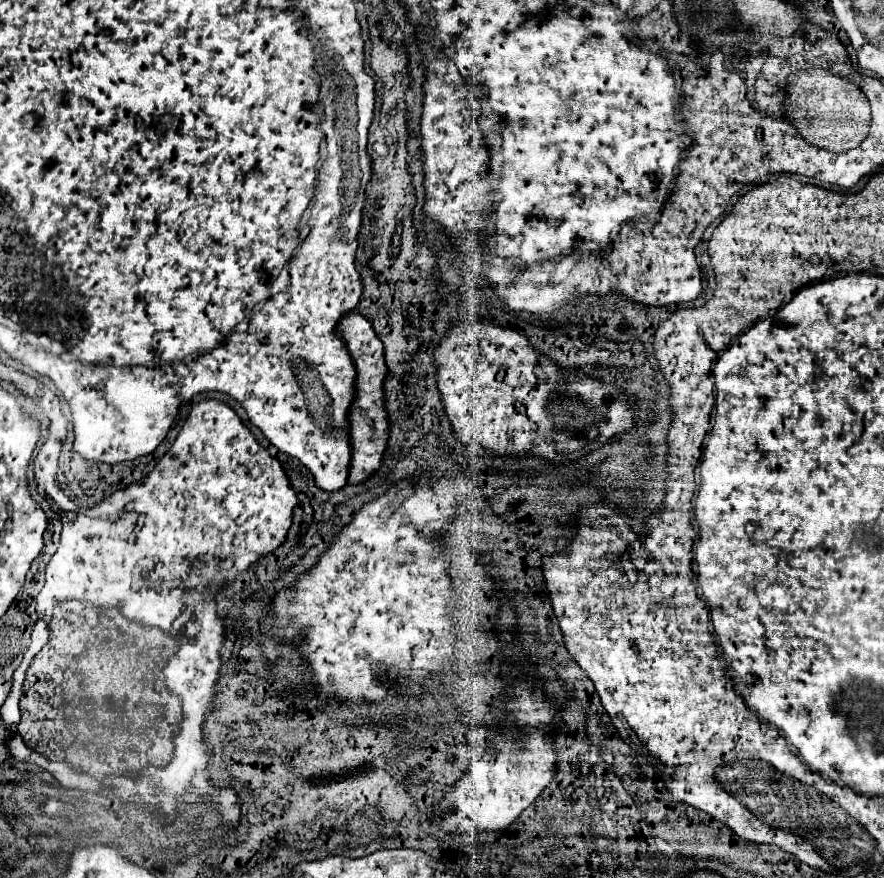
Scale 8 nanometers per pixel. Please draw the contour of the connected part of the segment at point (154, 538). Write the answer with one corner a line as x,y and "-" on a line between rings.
25,373
25,395
37,395
37,397
41,397
41,399
43,399
43,411
45,411
45,415
47,415
49,421
51,421
51,423
49,423
49,437
47,437
45,445
41,447
41,451
39,451
39,455
37,455
37,459
35,459
35,479
37,479
39,487
45,489
45,493
47,493
65,513
75,513
75,517
73,517
74,520
63,525
60,534
61,543
59,543
59,549
57,549
57,553
51,557
51,561
47,563
47,569
45,569
45,587
41,589
41,593
37,595
36,600
36,611
40,620
37,621
33,628
31,643
25,652
23,663
21,663
21,665
17,667
17,671
13,673
11,693
9,693
9,697
7,697
7,701
3,703
3,709
1,709
1,719
3,719
5,725
17,725
17,723
21,721
19,701
21,701
21,697
23,697
25,673
27,673
34,657
51,638
49,623
51,619
53,619
53,603
63,603
63,601
73,601
73,599
77,599
77,601
87,601
87,603
91,603
91,605
97,607
97,609
99,609
99,607
115,607
115,609
119,609
119,613
125,615
129,621
141,623
141,625
147,627
147,629
149,629
149,627
159,627
159,629
163,629
165,633
169,633
169,631
171,631
171,623
173,623
173,621
181,615
181,611
183,611
183,595
185,595
185,591
187,591
187,593
189,593
189,591
211,591
211,589
217,589
217,587
227,587
227,585
233,583
233,579
235,579
237,573
245,571
245,569
247,569
251,563
255,563
261,555
267,555
267,553
275,551
275,549
283,543
283,539
285,539
285,535
287,535
287,529
289,529
289,525
291,525
293,507
295,507
295,503
297,503
295,491
291,489
289,479
287,479
281,463
279,463
275,457
271,457
269,451
263,449
263,447
257,443
257,439
255,439
253,433
241,423
241,419
237,417
237,413
235,413
229,405
225,405
223,401
205,399
205,401
193,405
193,409
191,409
187,421
183,423
183,427
181,427
181,431
179,431
173,447
159,459
159,463
155,465
155,469
153,469
141,483
131,483
131,485
127,485
127,487
123,487
123,489
117,489
115,493
107,495
103,501
99,501
99,503
93,505
93,507
77,507
77,505
71,503
71,499
67,499
65,493
61,493
61,485
57,483
59,451
61,451
61,447
63,447
63,441
67,439
67,419
65,419
65,415
63,415
63,411
61,411
59,397
53,395
49,389
45,389
45,393
43,393
43,387
45,387
43,383
39,383
35,377
31,377
31,375

